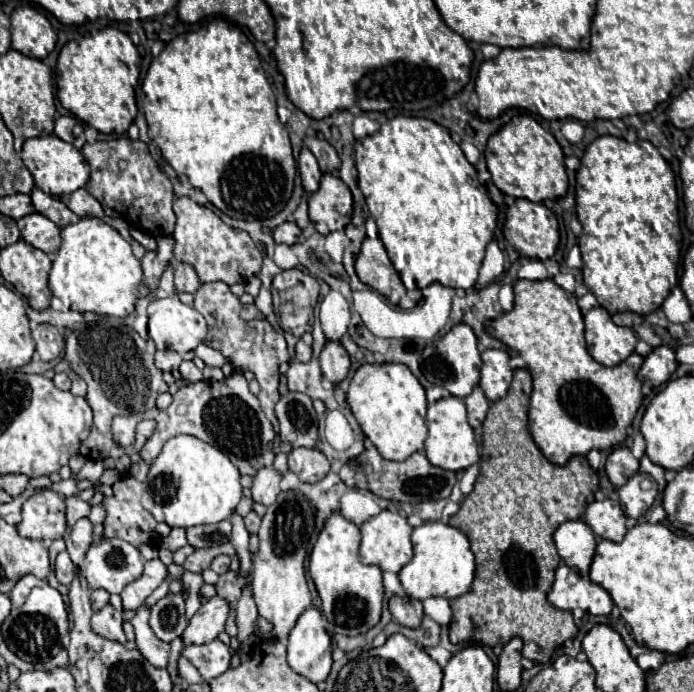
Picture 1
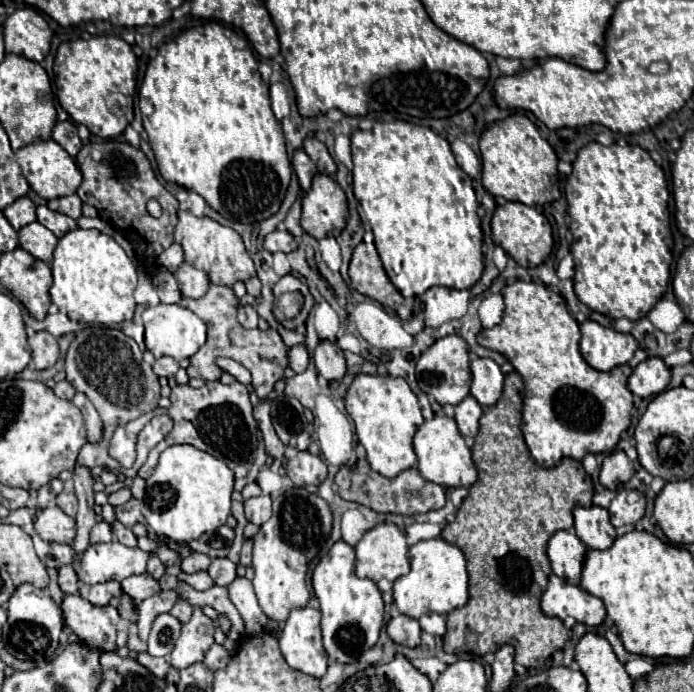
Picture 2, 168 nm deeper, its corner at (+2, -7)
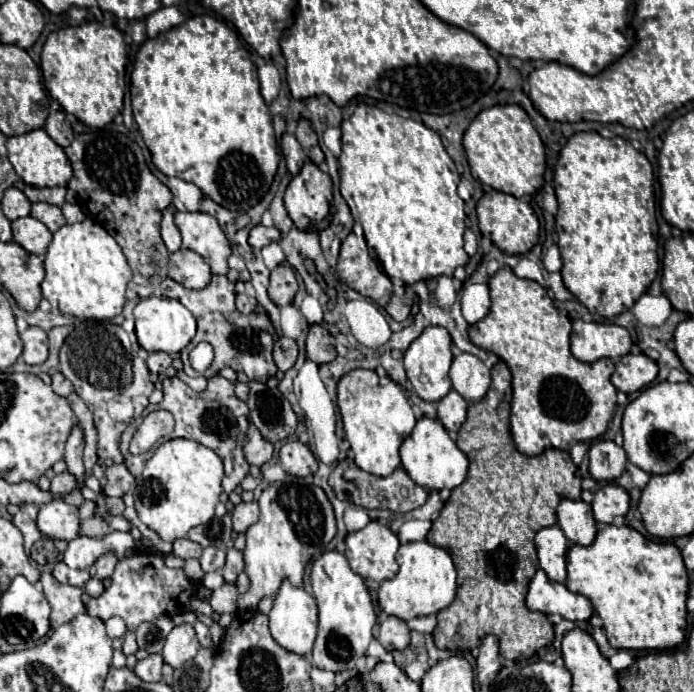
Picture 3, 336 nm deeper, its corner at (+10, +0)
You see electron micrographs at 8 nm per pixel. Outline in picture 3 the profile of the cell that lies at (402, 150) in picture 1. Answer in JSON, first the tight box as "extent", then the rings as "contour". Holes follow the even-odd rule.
{"extent":[340,104,468,286],"contour":[[[359,104],[352,117],[342,121],[342,155],[340,192],[355,221],[363,228],[370,255],[378,259],[394,286],[412,285],[438,275],[454,275],[458,265],[468,263],[464,251],[464,201],[456,195],[460,175],[454,161],[446,153],[440,135],[424,123],[386,113],[377,106]]]}

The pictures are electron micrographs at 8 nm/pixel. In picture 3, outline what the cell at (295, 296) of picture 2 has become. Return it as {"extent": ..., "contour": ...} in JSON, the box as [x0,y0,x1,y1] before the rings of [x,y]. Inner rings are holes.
{"extent":[268,265,298,307],"contour":[[[288,265],[274,267],[272,273],[270,273],[270,287],[268,287],[270,299],[278,307],[290,305],[296,291],[298,291],[298,281],[296,281],[296,275],[294,275],[292,267],[288,267]]]}

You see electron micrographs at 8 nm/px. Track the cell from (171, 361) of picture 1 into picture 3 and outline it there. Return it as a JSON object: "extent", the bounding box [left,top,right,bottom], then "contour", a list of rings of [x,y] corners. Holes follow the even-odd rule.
{"extent":[146,353,172,373],"contour":[[[150,353],[146,363],[148,363],[148,369],[152,373],[160,373],[160,371],[166,371],[172,365],[172,357],[168,353]]]}

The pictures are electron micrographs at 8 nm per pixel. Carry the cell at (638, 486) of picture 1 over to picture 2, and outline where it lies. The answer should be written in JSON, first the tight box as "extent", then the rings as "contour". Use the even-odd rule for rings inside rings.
{"extent":[608,488,646,528],"contour":[[[628,488],[620,490],[608,508],[610,520],[616,528],[624,524],[636,524],[644,516],[644,510],[646,510],[644,494]]]}

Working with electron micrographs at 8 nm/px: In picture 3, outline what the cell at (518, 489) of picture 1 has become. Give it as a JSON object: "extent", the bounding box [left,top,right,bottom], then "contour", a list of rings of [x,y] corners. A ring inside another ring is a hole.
{"extent":[428,361,580,661],"contour":[[[498,361],[490,369],[490,375],[492,375],[492,385],[488,393],[480,401],[468,405],[468,417],[462,423],[456,439],[460,451],[466,453],[470,459],[468,477],[460,487],[452,491],[450,499],[444,503],[440,511],[440,517],[432,521],[432,529],[428,533],[428,543],[438,547],[448,547],[456,567],[458,585],[454,601],[444,611],[438,613],[438,625],[432,635],[438,649],[465,652],[478,647],[482,637],[492,633],[500,641],[500,655],[504,659],[516,661],[532,657],[540,647],[546,647],[554,641],[554,629],[548,617],[544,613],[532,613],[524,603],[528,583],[538,567],[534,535],[542,527],[556,523],[556,507],[560,503],[560,497],[576,495],[574,499],[580,499],[580,481],[576,479],[576,465],[572,463],[570,455],[562,449],[546,449],[536,457],[526,457],[516,451],[508,427],[510,399],[512,399],[510,369],[504,361]]]}

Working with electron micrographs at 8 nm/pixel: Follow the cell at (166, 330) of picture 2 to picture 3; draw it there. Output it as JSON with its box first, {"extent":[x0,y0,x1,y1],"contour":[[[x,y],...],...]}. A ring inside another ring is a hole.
{"extent":[134,297,196,353],"contour":[[[148,297],[142,299],[134,307],[136,317],[136,336],[138,343],[148,351],[164,351],[164,353],[180,353],[196,335],[196,321],[192,313],[176,299],[170,297]]]}

